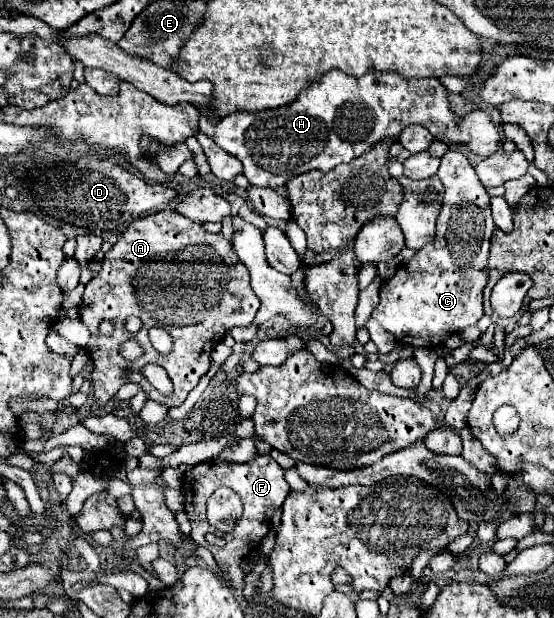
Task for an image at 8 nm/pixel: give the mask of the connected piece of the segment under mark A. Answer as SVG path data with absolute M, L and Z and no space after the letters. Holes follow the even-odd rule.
M164 209L146 217L136 219L134 223L128 225L128 229L120 235L120 239L114 243L114 247L104 255L102 259L102 271L86 283L84 289L84 305L80 309L80 321L90 329L92 339L88 343L88 355L92 357L92 387L94 387L94 397L98 405L106 405L124 383L140 383L144 393L154 399L156 403L164 403L168 407L180 405L186 395L198 385L200 377L208 371L210 363L210 351L212 347L234 327L248 327L254 321L254 315L260 308L260 300L252 287L250 287L250 275L248 269L236 259L236 253L232 251L230 241L222 233L208 233L202 223L190 221L182 215L178 215L172 209ZM136 315L142 319L144 327L134 333L134 339L144 347L144 357L138 361L126 361L124 357L118 355L120 343L130 339L130 331L126 331L126 317ZM102 319L110 319L116 323L116 329L110 337L102 337L98 333L98 323ZM150 327L162 327L166 329L172 339L174 339L174 349L168 357L162 357L148 339L148 329ZM146 363L158 363L160 367L166 369L168 377L174 383L172 395L160 395L146 377L140 373Z

